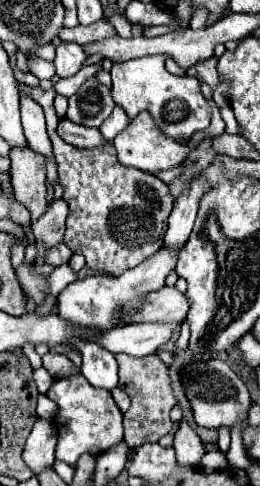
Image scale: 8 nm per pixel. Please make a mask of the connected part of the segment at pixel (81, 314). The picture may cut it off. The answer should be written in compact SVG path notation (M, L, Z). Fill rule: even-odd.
M161 247L155 255L145 259L141 265L137 265L131 271L125 271L119 277L109 277L109 275L93 275L85 279L77 279L71 285L67 285L59 297L57 297L57 311L63 315L63 319L71 323L79 323L81 327L111 327L119 325L119 307L127 309L139 309L141 307L141 295L149 291L159 291L165 285L165 277L169 271L175 269L177 259L179 259L181 247Z

